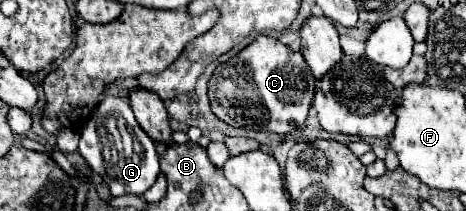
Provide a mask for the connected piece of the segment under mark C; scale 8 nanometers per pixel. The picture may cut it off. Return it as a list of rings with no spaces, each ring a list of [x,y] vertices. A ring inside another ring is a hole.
[[[257,36],[237,56],[229,58],[227,62],[215,68],[209,80],[209,94],[211,94],[211,110],[215,110],[215,116],[225,124],[233,128],[251,128],[251,130],[289,134],[291,130],[299,128],[307,118],[307,110],[311,108],[311,102],[315,96],[315,78],[307,62],[303,60],[301,52],[293,52],[289,46],[281,44],[275,38]]]

